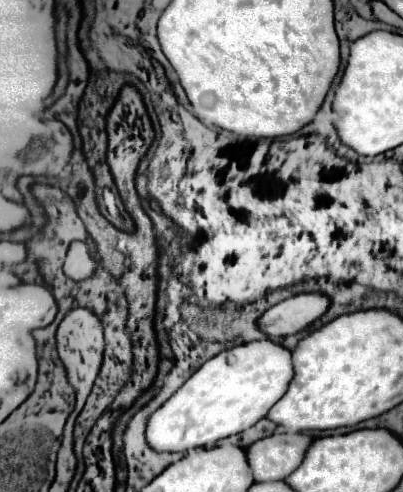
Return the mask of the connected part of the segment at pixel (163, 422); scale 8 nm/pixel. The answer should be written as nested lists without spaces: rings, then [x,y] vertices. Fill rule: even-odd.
[[[255,340],[207,360],[151,418],[147,442],[159,452],[183,452],[213,446],[217,440],[239,434],[267,416],[267,410],[283,398],[291,382],[291,350],[271,342]]]

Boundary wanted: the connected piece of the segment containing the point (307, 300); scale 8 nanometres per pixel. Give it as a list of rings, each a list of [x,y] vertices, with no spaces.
[[[321,292],[297,294],[275,306],[271,306],[263,318],[259,318],[259,326],[271,334],[273,338],[297,334],[319,320],[331,306],[331,298]]]

